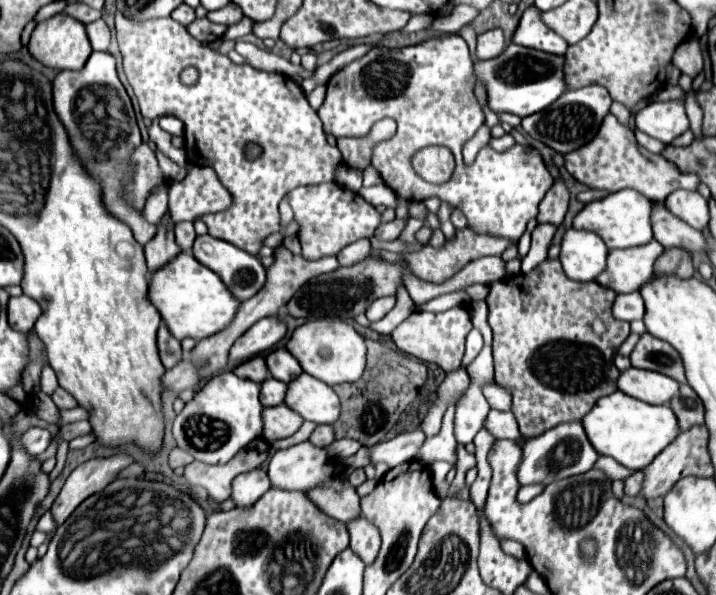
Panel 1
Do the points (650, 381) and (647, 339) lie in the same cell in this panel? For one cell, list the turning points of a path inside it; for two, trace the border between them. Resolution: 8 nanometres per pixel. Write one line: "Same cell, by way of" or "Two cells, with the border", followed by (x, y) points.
Two cells, with the border (631, 367), (644, 370), (653, 370), (654, 372), (665, 374), (666, 376), (669, 376), (670, 378), (676, 380), (676, 382), (679, 382), (681, 385)

